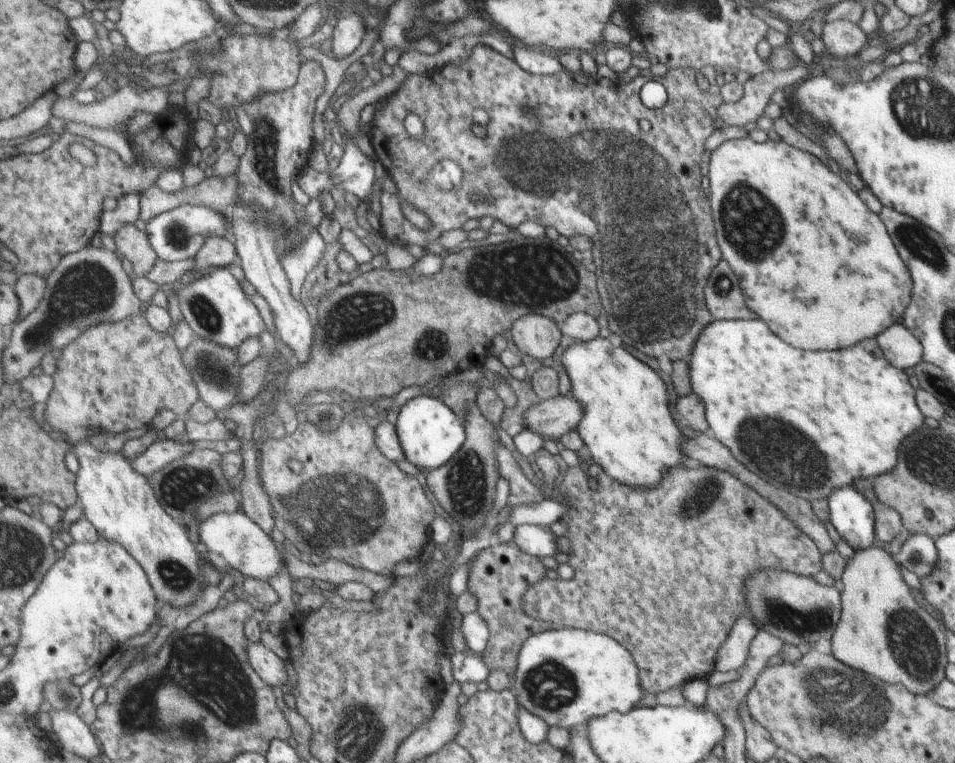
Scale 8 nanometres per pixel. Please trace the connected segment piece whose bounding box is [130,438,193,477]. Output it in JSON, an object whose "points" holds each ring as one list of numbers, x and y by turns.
{"points":[[169,438,163,442,151,444,144,453,137,455,130,463,139,474,150,477,167,464,173,463,175,459,193,451,192,448,189,440,181,446,181,444,177,444,172,438]]}

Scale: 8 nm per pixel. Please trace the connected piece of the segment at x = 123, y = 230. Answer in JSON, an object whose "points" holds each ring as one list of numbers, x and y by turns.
{"points":[[133,223,121,226,112,240,119,254,132,264,134,277,145,275,157,262,158,254,150,243,147,231,140,231]]}

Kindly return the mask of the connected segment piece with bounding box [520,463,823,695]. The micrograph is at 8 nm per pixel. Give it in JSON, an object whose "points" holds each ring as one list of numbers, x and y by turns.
{"points":[[593,463,588,470,581,470,579,465,577,467,568,467,566,473,561,479,558,479,554,487,550,489,547,493,549,499,561,499,565,497,568,500,568,510,566,514,561,516,561,519,564,519,567,523,567,533,566,537,569,538,571,544,571,552,569,555,568,566,572,568,572,577,570,579,557,579,549,580,545,579,538,584,533,583,532,587,529,587,527,591,524,592,524,595,521,597,520,605,522,612,529,617,530,619,538,619,549,623,553,629,562,629,563,627,573,627,574,629,585,629,586,631,593,631,596,633,603,633,607,636,610,636,613,640,616,640,619,644,622,644,628,651,633,654,635,657,637,668,640,670,641,686,644,689,644,693,650,692,654,695,658,692,664,691,671,686,675,686,681,681,689,682,689,680,699,679,703,673,713,671,714,668,714,658,716,657,717,649,725,642,727,633,729,632,730,626,734,620,734,617,737,615,744,615,748,618,748,611,744,606,744,593,742,592,742,586,744,583,744,578,747,575,750,575,753,571,759,570,763,567,775,567,776,569,785,569,800,575,809,575,813,576,819,570,823,568,823,562,821,562,822,552,820,548,817,547,816,541,812,537,805,535,785,516,784,513,780,511,776,506,773,506,768,500,765,500,760,493,756,493,753,489,750,489,748,485,744,485,740,480,737,480,736,477,730,475,729,473,724,473,723,471,718,471,717,469,711,467,702,467,701,469,691,469,684,466,674,467,668,471,668,474,664,477,664,480,660,483,659,487,655,489,630,489,625,485,621,485,617,481,614,481,612,478,608,477,595,463]]}

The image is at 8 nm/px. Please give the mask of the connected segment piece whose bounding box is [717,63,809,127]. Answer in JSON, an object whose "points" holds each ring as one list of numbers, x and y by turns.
{"points":[[802,63,776,73,764,70,754,74,742,84,741,98,733,103,721,103,718,106,718,117,725,125,750,127,763,115,774,90,788,92,807,77,809,76]]}

